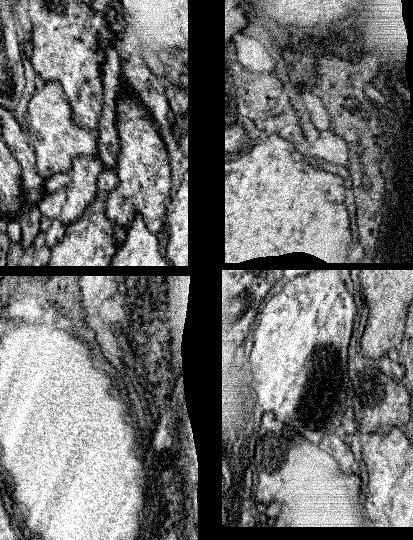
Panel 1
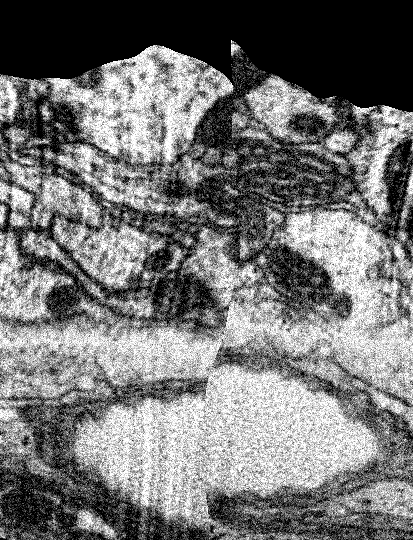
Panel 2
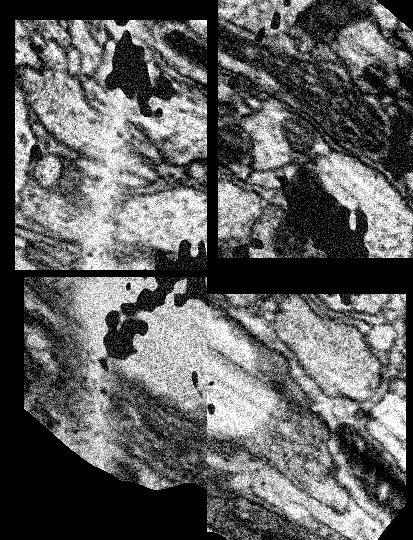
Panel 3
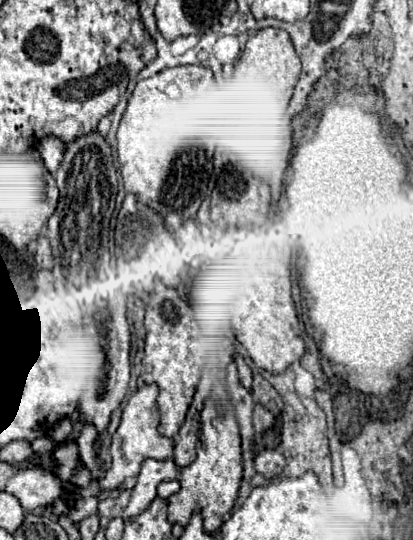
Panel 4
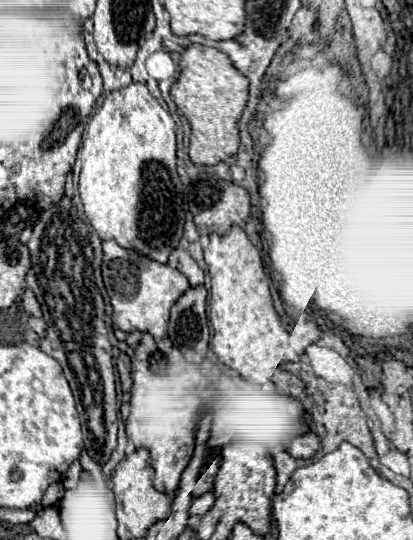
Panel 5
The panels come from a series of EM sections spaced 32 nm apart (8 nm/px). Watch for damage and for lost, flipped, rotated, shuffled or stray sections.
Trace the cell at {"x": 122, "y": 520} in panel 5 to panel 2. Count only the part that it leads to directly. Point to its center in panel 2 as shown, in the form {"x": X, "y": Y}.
{"x": 53, "y": 194}

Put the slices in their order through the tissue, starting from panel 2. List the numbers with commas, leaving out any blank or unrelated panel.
2, 4, 3, 1, 5

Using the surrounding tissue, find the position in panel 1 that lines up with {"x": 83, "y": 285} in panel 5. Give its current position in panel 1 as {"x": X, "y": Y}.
{"x": 238, "y": 463}

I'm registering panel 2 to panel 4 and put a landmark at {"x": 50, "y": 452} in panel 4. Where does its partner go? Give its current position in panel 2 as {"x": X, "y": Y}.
{"x": 37, "y": 114}

